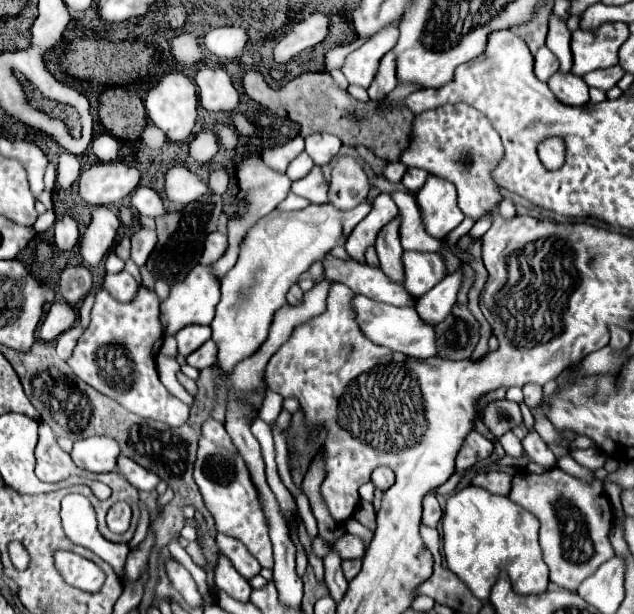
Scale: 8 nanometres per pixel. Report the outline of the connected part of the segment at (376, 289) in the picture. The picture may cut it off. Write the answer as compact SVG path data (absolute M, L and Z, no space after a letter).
M330 253L324 257L324 277L334 283L344 283L354 293L366 295L380 303L390 305L416 305L416 301L410 297L410 293L404 289L404 285L392 283L382 269L374 269L368 265L360 265L352 259L344 261Z

